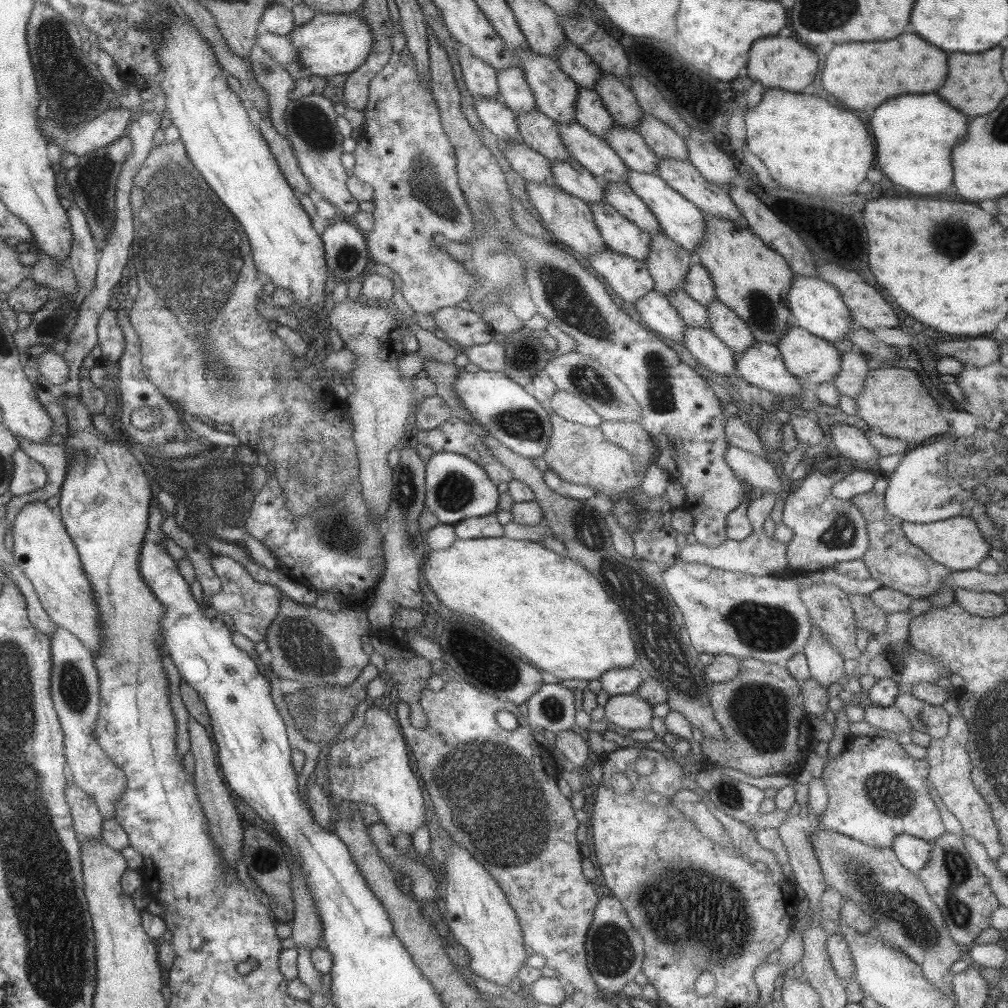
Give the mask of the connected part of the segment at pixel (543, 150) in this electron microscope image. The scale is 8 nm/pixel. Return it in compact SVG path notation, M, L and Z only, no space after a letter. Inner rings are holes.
M535 109L516 114L515 121L519 140L547 160L564 161L570 157L558 137L557 123L553 119Z

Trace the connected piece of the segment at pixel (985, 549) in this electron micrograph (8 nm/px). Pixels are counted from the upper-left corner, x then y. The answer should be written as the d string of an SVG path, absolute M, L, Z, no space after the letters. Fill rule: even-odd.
M957 515L931 522L928 524L914 524L902 522L901 531L903 537L921 549L929 559L941 564L951 571L965 571L976 569L981 560L989 557L991 547L989 543L981 537L981 533L976 528L975 522L966 515Z

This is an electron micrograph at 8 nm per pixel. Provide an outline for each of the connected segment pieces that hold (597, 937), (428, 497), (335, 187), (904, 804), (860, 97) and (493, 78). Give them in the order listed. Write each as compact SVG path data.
M606 896L597 901L585 942L586 965L591 980L605 995L613 995L641 972L644 959L642 938L629 922L619 900Z
M456 452L432 453L424 466L424 508L430 510L442 524L455 525L460 520L496 513L496 484L472 460Z
M309 94L303 98L289 99L285 108L286 138L292 144L297 157L299 168L305 176L311 190L321 194L321 198L328 200L335 208L336 214L352 216L357 210L358 200L349 194L345 167L341 164L340 156L343 152L341 141L344 139L336 128L335 119L338 116L333 110L332 100L319 94Z
M849 734L844 749L838 755L827 756L825 759L826 763L820 776L828 798L827 808L820 817L825 829L844 834L869 846L889 848L893 837L900 834L913 835L931 842L946 831L941 823L939 810L925 787L929 782L927 759L909 757L903 751L903 745L896 740Z
M901 34L887 42L835 44L821 70L821 86L847 108L875 108L897 94L935 92L947 76L947 56L915 34Z
M464 50L459 59L462 80L472 96L492 97L499 94L497 74L483 60L467 54Z

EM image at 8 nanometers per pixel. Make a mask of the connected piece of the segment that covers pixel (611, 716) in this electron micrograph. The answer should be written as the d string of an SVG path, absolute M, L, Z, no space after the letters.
M634 693L611 695L603 708L604 718L627 732L649 727L653 718L652 705Z

